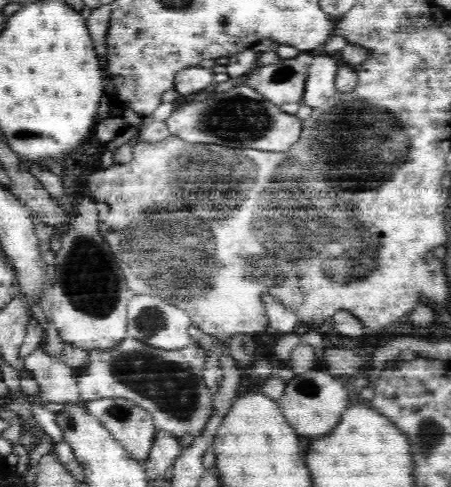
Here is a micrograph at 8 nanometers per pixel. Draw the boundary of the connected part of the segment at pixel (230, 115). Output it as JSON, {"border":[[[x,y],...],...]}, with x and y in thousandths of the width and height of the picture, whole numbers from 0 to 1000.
{"border":[[[525,175],[508,187],[494,187],[481,195],[472,191],[468,203],[461,199],[452,207],[430,209],[424,203],[412,203],[399,220],[379,232],[368,255],[377,277],[390,277],[415,294],[472,294],[490,302],[561,304],[570,310],[641,310],[667,277],[670,251],[663,238],[623,228],[616,216],[574,195],[557,179]]]}

